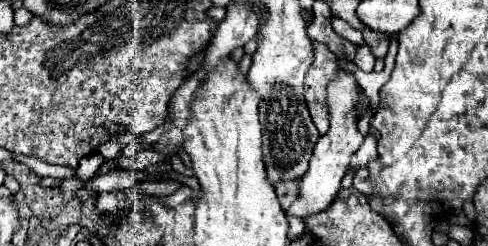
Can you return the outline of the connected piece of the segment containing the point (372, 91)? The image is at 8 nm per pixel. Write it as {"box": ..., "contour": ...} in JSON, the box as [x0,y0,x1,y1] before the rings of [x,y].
{"box":[339,35,398,113],"contour":[[[394,35],[394,37],[390,39],[390,49],[388,49],[388,55],[386,55],[386,67],[384,67],[384,71],[380,71],[380,73],[376,73],[376,71],[364,73],[354,62],[339,59],[341,68],[351,72],[354,77],[356,77],[358,85],[360,85],[360,87],[364,89],[364,93],[368,95],[368,99],[370,99],[370,113],[376,111],[376,107],[378,107],[378,103],[380,103],[380,89],[382,89],[382,85],[390,79],[390,73],[392,73],[392,69],[394,69],[396,49],[398,49],[398,39],[396,39],[396,35]]]}

